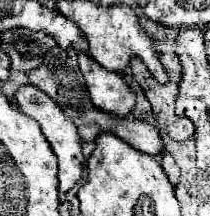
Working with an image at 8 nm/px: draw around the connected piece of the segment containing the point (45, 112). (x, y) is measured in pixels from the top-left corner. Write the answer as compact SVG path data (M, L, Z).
M24 84L18 88L16 92L16 106L28 114L30 118L34 118L40 128L42 128L42 134L46 136L46 140L50 142L56 158L58 158L58 180L60 180L60 190L62 192L68 192L76 182L78 178L82 176L82 168L84 168L84 156L82 156L82 140L78 138L78 132L76 132L76 126L70 118L66 118L60 110L60 106L44 92L36 90L32 84Z

